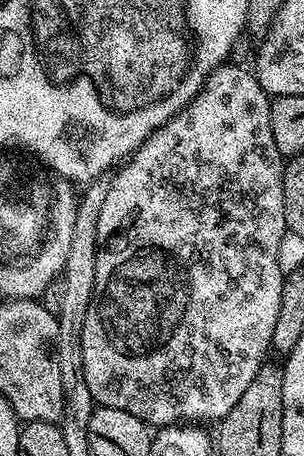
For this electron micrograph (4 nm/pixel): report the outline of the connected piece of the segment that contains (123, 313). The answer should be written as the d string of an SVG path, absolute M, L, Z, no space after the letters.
M225 64L216 70L216 73L208 79L207 85L197 94L185 110L180 111L171 118L162 128L155 130L147 141L143 143L132 155L131 159L115 171L116 179L107 183L106 201L102 204L102 213L98 216L98 252L96 253L96 271L94 272L94 296L90 300L90 312L86 312L86 325L82 327L82 364L84 365L84 379L86 388L90 388L90 396L93 403L110 408L122 408L122 412L130 412L130 416L138 416L138 420L147 422L152 428L179 427L181 424L208 424L204 422L219 423L221 418L238 404L242 392L250 380L260 370L264 358L270 354L272 337L274 336L274 324L278 321L278 303L282 300L282 284L284 273L278 264L278 247L282 245L282 236L288 230L286 224L286 212L284 211L284 168L286 159L278 152L278 144L274 144L274 132L270 128L270 112L272 111L272 98L262 88L262 84L256 79L251 69L243 70L240 66Z

